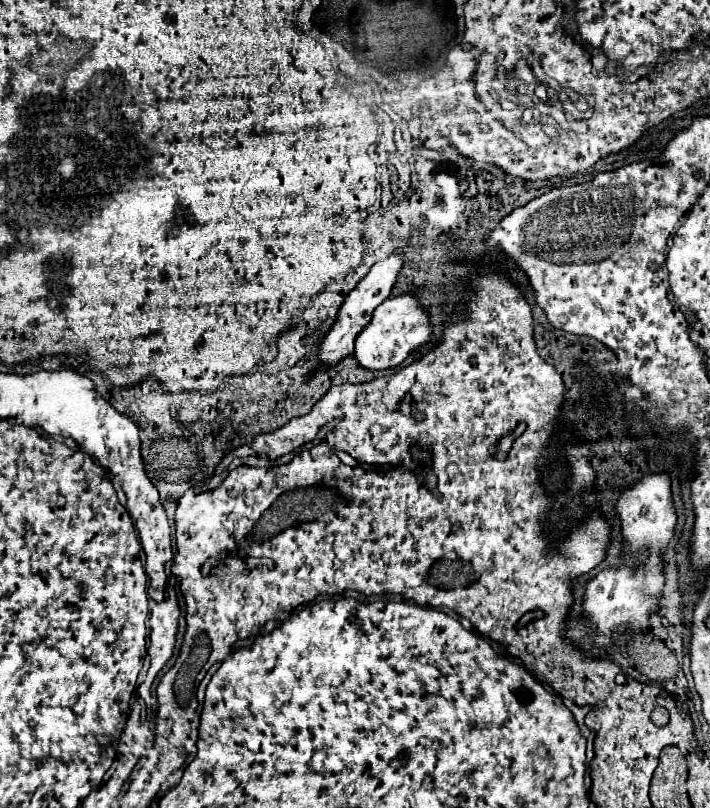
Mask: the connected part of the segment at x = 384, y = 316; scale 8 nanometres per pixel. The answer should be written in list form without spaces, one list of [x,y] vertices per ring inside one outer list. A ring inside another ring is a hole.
[[[399,295],[383,301],[375,311],[371,323],[357,335],[353,359],[359,367],[369,371],[383,371],[403,363],[403,359],[431,335],[429,315],[419,307],[419,301],[411,295]]]

